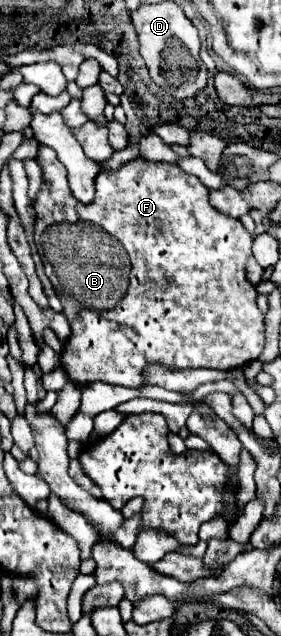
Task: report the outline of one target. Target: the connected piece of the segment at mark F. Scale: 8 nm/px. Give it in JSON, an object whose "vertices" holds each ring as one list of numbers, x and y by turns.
{"vertices":[[39,144,39,154,35,158,43,170,43,186,37,194,37,200,33,204,35,212,37,212,37,228,51,228,51,224,99,224,101,228,105,228,107,232,111,232,111,236,115,236,115,240,119,240,121,248,127,252,127,258,131,260,131,282,127,284,127,292,123,292,123,296,119,296,119,300,115,300,115,308,87,308,87,304,75,304,75,300,71,300,71,296,67,296,67,292,63,292,63,288,59,288,59,280,55,280,55,276,47,276,55,288,55,294,59,296,61,304,63,304,63,314,67,316,69,324,71,324,71,338,65,342,65,354,61,356,61,364,63,370,67,372,67,376,77,382,77,384,87,384,87,382,107,382,107,384,119,384,119,386,129,386,129,388,143,388,145,386,145,376,143,376,143,368,147,364,161,364,167,368,215,368,215,370,233,370,233,368,241,368,245,362,251,362,255,358,259,358,259,354,265,348,265,324,263,324,263,314,257,308,257,290,253,288,253,284,249,284,249,280,245,278,245,262,251,256,251,246,253,246,253,236,249,236,249,232,243,228,243,224,237,218,225,216,221,212,217,212,211,204,209,204,209,190,197,180,197,176,189,176,185,174,177,164,169,164,169,162,151,162,145,158,137,158,131,160,127,164,123,164,117,170,101,170,97,174,97,192,95,192,95,200,91,204,81,204,79,200,75,200,75,196,69,190,67,184,67,172,63,168,63,164,59,162,57,154,53,148]]}

